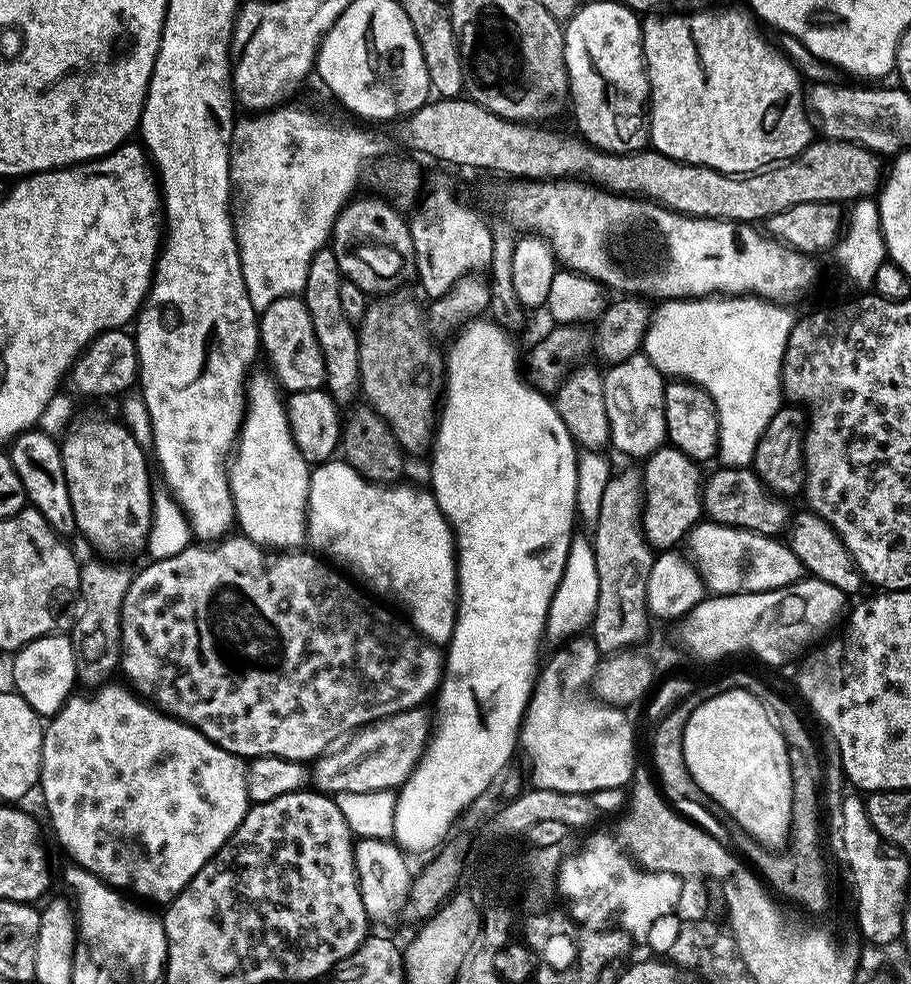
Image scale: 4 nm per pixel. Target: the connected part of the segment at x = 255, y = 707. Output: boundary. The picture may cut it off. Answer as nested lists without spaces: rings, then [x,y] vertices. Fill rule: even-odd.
[[[232,534],[211,546],[189,546],[182,550],[182,554],[148,562],[140,573],[137,571],[133,575],[120,611],[122,655],[118,663],[128,675],[127,683],[141,697],[150,698],[151,703],[161,712],[175,716],[177,720],[198,729],[203,736],[210,738],[210,742],[241,758],[281,756],[297,762],[312,762],[321,754],[327,753],[333,747],[332,740],[338,739],[343,732],[348,734],[367,725],[371,712],[385,708],[383,711],[391,714],[423,705],[423,700],[428,695],[429,699],[437,691],[442,679],[441,649],[437,645],[429,644],[407,619],[387,612],[383,608],[385,605],[377,602],[371,595],[363,596],[355,588],[357,585],[347,575],[337,571],[331,563],[325,562],[311,551],[304,551],[269,550],[255,544],[243,534]],[[176,632],[212,632],[212,656],[176,656]]]

